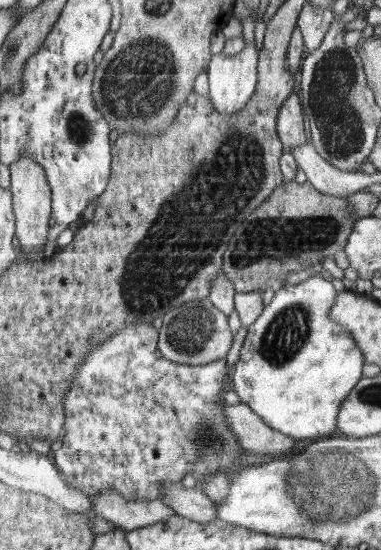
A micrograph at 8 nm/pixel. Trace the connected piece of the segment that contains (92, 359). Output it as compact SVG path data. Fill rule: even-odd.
M151 323L128 325L122 330L118 330L108 340L104 340L102 344L98 344L94 350L90 350L86 354L84 362L79 365L76 376L72 380L70 392L64 394L64 409L66 409L65 433L62 445L55 451L55 464L60 473L66 478L66 481L69 484L72 483L71 486L73 488L83 491L89 496L100 495L100 493L106 493L108 489L114 489L120 495L124 495L128 501L152 501L162 496L162 487L166 483L180 482L190 473L195 475L196 487L199 487L199 484L204 483L206 479L210 479L212 475L217 475L218 473L232 475L240 467L238 461L242 459L242 455L247 453L242 448L234 428L228 424L228 418L224 414L225 403L223 396L225 390L227 390L224 377L226 377L226 371L229 371L226 358L207 365L178 364L163 356L159 348L159 335L159 329L156 329Z

